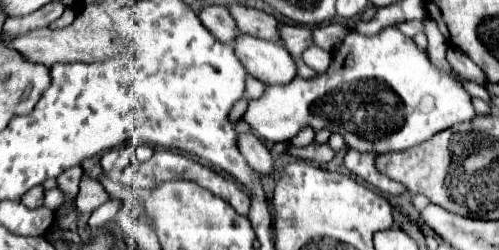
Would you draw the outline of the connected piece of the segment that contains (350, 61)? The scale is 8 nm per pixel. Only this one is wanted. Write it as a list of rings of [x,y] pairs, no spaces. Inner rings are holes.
[[[386,27],[374,37],[360,37],[350,33],[342,43],[340,53],[344,53],[344,59],[340,59],[340,63],[332,61],[330,69],[312,81],[304,81],[296,77],[288,85],[268,85],[264,95],[258,101],[248,103],[248,109],[240,119],[246,121],[252,127],[252,131],[256,131],[268,143],[288,141],[302,127],[312,125],[314,131],[328,127],[330,131],[344,135],[346,145],[356,151],[388,153],[388,151],[404,151],[408,147],[414,147],[456,123],[472,121],[472,117],[476,117],[472,97],[462,87],[462,83],[456,81],[450,73],[440,71],[430,61],[428,53],[424,49],[418,49],[416,43],[410,37],[404,37],[398,29]]]

